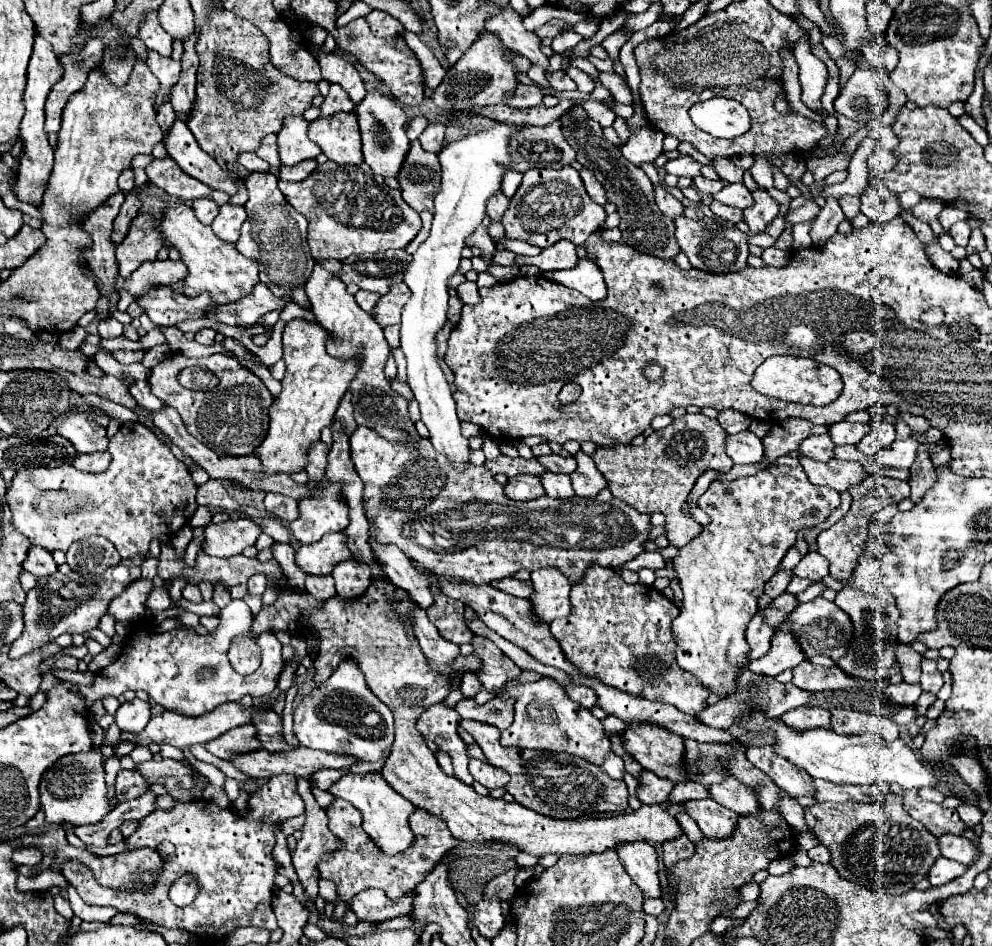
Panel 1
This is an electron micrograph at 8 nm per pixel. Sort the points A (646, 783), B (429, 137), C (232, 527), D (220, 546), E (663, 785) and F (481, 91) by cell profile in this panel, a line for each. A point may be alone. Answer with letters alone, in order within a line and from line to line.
A E
B
C D
F

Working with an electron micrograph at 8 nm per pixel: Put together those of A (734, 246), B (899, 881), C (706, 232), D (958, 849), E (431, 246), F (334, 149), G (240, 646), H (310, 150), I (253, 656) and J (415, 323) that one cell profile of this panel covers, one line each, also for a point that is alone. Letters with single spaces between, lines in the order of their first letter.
A C
B
D
E J
F
G I
H

